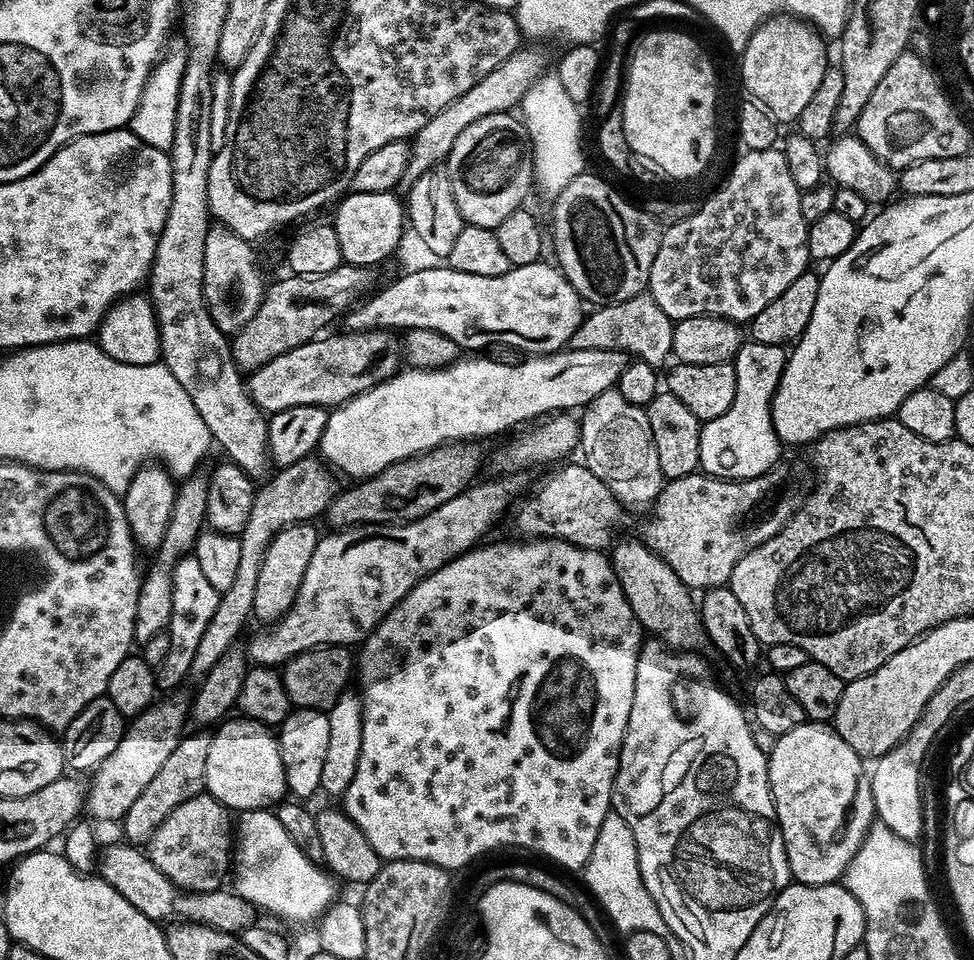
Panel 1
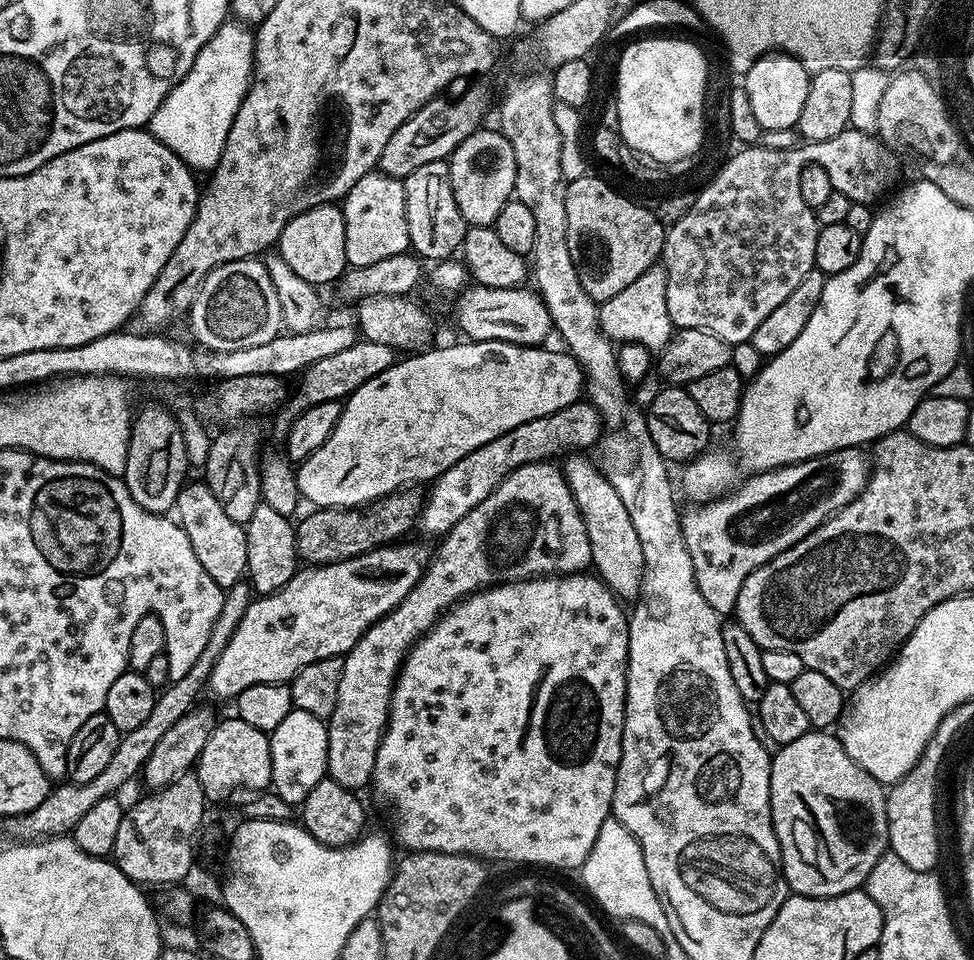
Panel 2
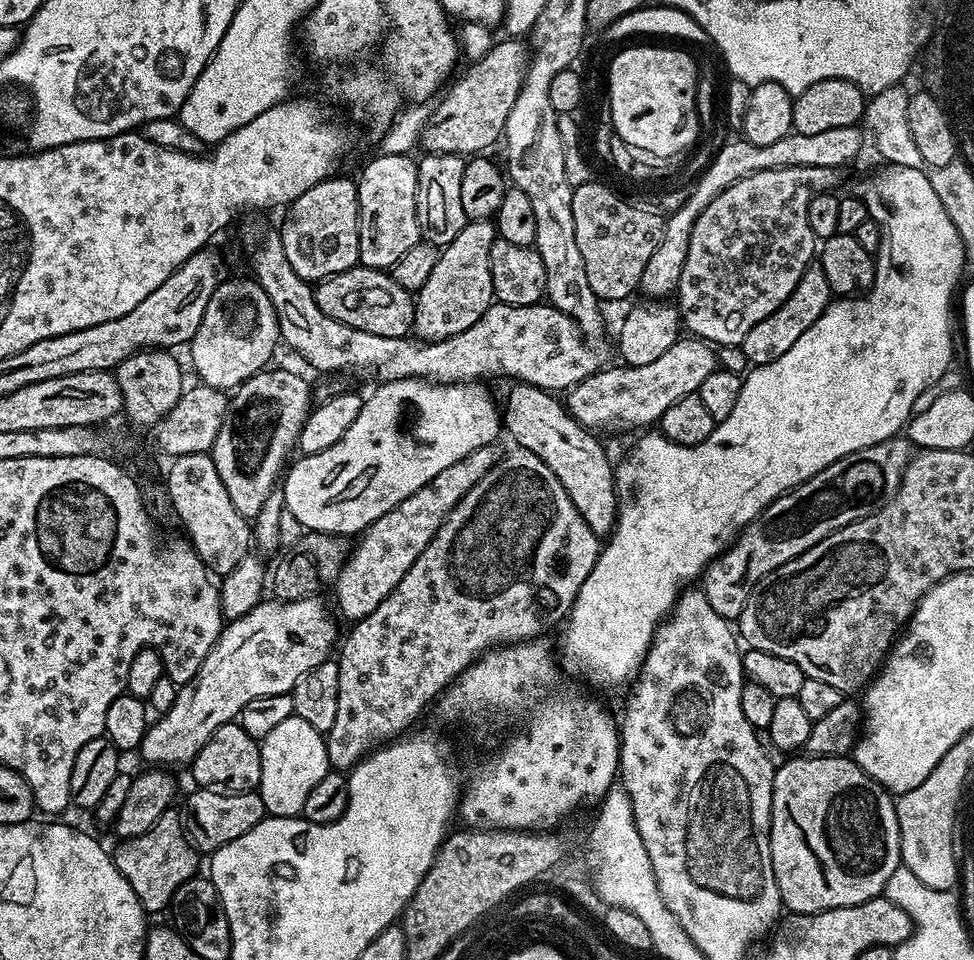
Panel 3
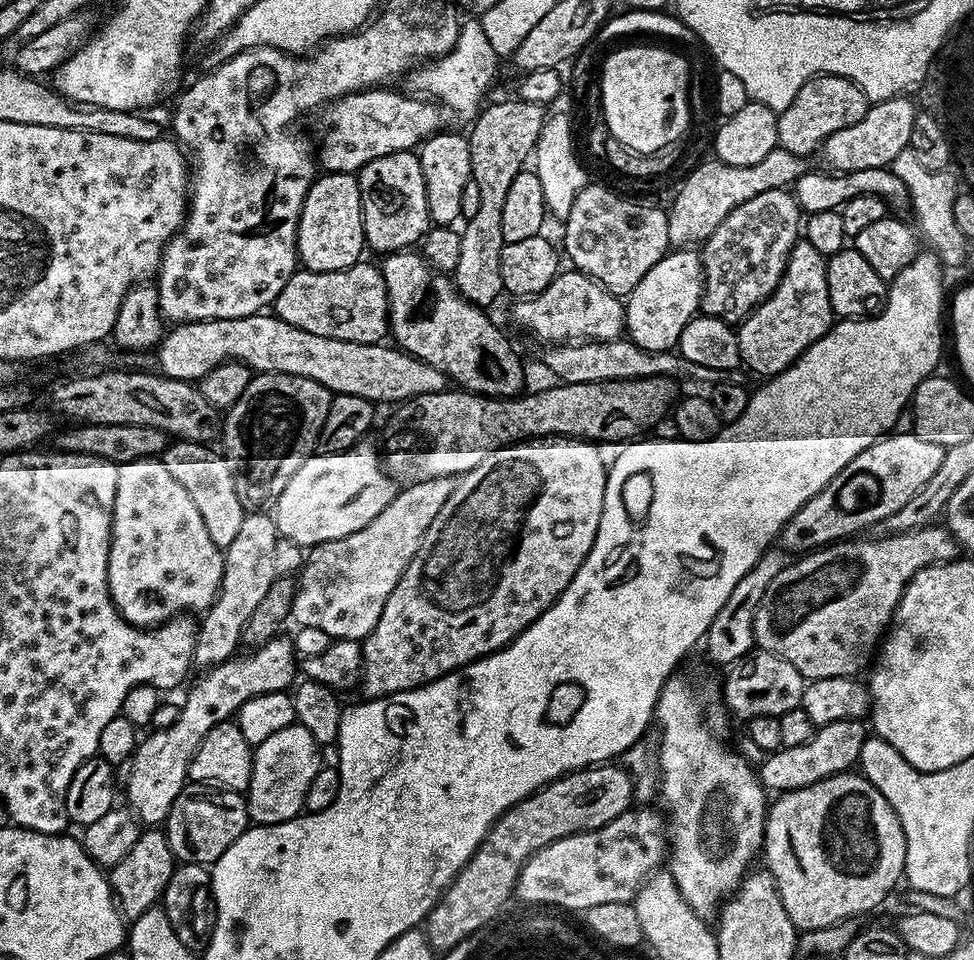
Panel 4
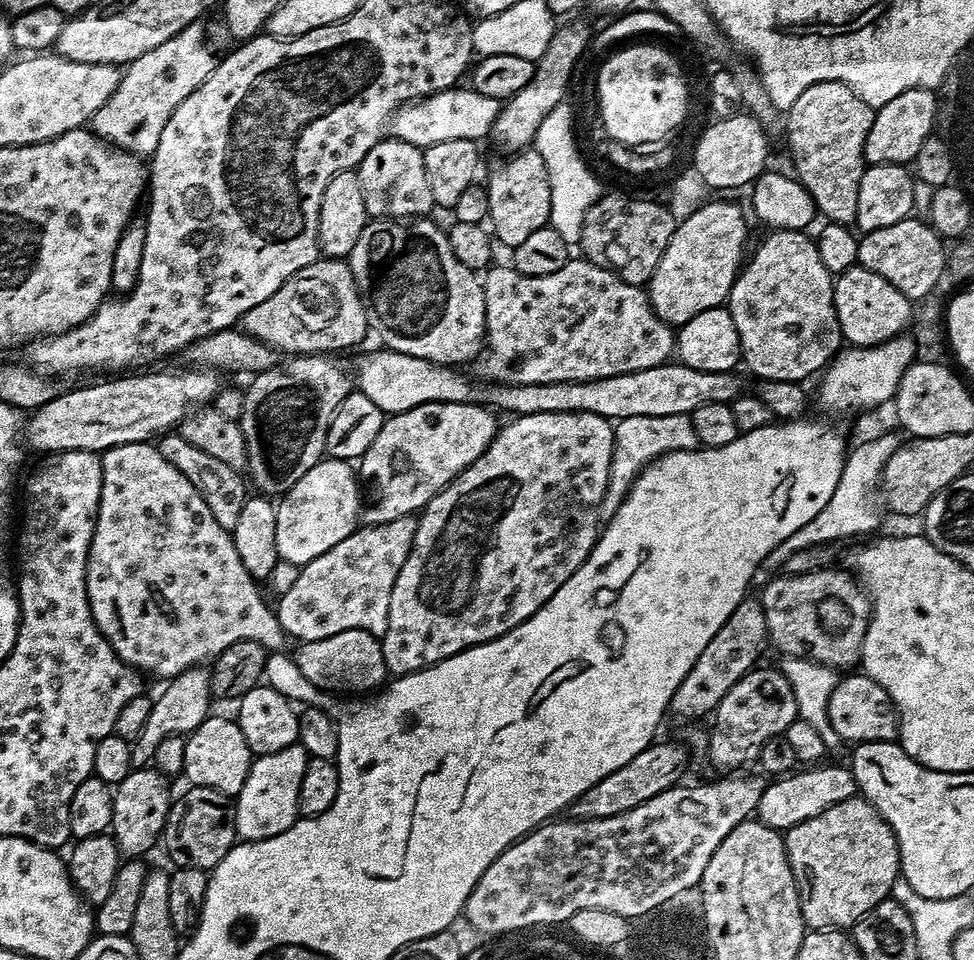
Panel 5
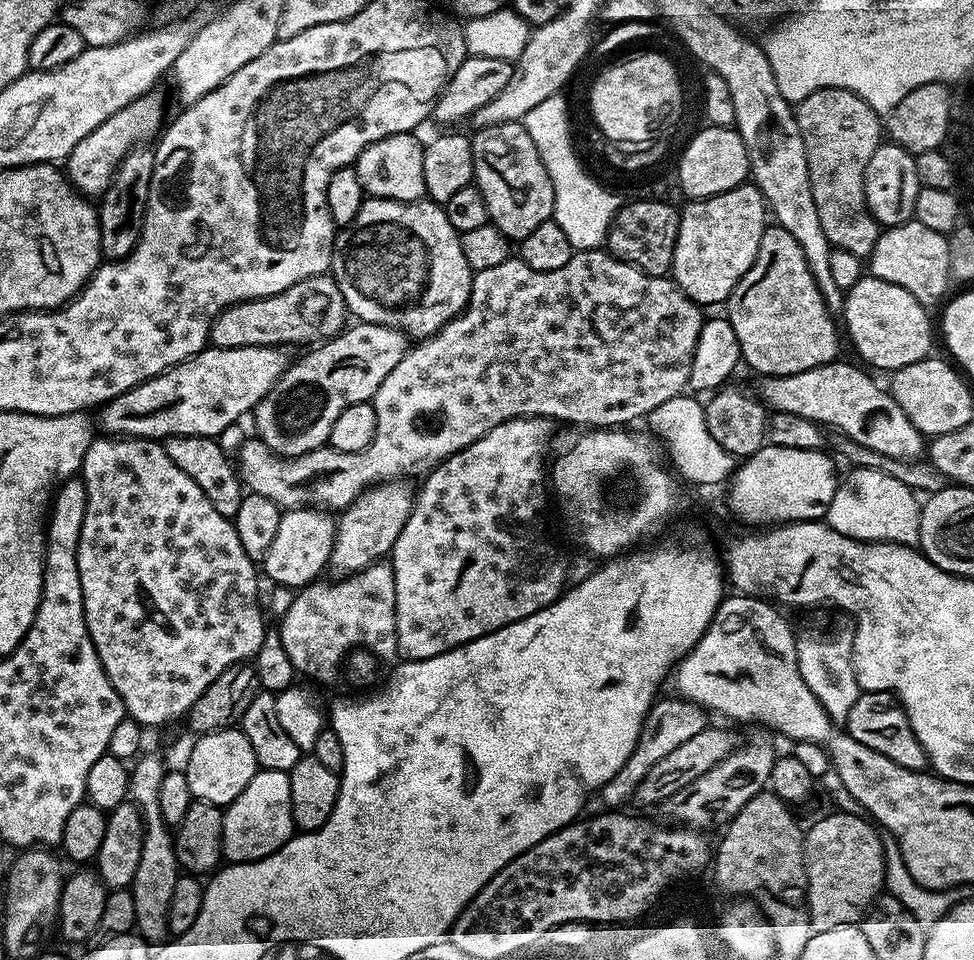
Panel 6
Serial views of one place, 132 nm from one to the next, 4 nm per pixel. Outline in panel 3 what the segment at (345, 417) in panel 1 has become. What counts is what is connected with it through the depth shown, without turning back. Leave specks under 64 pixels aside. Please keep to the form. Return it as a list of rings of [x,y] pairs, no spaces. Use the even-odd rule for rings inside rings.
[[[414,377],[383,381],[378,386],[381,388],[374,389],[372,397],[369,395],[365,399],[350,430],[346,430],[330,450],[313,456],[301,455],[300,461],[287,469],[282,480],[285,509],[309,532],[332,532],[349,538],[363,533],[369,524],[398,506],[402,498],[410,498],[414,490],[442,474],[446,466],[454,466],[454,462],[466,458],[470,450],[478,450],[478,446],[486,446],[497,439],[496,435],[502,432],[502,412],[482,385],[480,382],[441,384]]]

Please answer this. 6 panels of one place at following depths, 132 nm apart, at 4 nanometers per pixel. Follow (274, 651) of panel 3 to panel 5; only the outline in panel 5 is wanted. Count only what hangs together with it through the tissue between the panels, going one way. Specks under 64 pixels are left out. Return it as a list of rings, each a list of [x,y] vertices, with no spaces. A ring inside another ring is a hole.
[[[140,766],[115,785],[112,797],[112,827],[110,835],[116,842],[121,857],[144,858],[161,839],[168,811],[172,808],[173,793],[168,793],[169,777],[152,766]]]

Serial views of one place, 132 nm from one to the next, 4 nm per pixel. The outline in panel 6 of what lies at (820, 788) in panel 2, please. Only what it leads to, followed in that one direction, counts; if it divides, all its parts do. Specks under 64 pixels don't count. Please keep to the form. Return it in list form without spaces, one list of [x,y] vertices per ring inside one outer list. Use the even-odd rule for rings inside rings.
[[[854,812],[833,813],[822,817],[812,829],[809,827],[804,838],[808,917],[813,932],[856,924],[884,888],[884,842],[877,825]]]

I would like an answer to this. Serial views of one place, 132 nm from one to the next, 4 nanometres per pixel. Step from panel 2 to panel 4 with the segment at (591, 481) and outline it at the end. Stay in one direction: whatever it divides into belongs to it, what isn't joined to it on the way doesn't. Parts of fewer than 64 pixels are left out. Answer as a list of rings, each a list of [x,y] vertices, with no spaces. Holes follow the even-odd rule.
[[[419,251],[390,252],[383,260],[382,273],[388,287],[388,327],[391,339],[396,339],[393,341],[403,351],[434,366],[449,381],[457,380],[461,389],[474,392],[477,396],[511,398],[525,391],[524,368],[520,365],[520,356],[504,337],[503,330],[487,316],[489,313],[485,309],[461,296],[455,283],[445,273],[437,272]]]

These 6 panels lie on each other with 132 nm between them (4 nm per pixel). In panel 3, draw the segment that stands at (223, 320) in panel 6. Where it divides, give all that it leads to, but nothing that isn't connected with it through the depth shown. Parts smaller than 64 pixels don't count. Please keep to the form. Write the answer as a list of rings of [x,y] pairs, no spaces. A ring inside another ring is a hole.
[[[357,266],[337,276],[330,276],[327,280],[319,281],[314,291],[317,305],[321,307],[322,312],[329,315],[330,318],[340,320],[346,326],[357,327],[358,330],[369,331],[370,334],[396,339],[407,337],[413,331],[416,322],[416,302],[413,293],[398,286],[398,282],[394,282],[387,271]]]

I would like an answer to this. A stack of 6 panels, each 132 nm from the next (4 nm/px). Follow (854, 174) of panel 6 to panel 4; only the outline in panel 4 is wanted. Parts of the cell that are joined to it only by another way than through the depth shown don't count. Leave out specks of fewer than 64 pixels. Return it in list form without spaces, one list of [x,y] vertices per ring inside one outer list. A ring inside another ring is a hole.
[[[812,76],[794,94],[794,102],[777,115],[779,147],[790,150],[795,156],[811,157],[811,152],[819,153],[830,134],[838,134],[846,126],[854,126],[868,113],[870,102],[863,90],[841,76]]]

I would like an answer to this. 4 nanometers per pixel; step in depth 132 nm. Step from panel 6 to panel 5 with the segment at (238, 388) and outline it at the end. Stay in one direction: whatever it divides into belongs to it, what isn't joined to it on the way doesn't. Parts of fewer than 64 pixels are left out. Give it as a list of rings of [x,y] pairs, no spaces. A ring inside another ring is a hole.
[[[192,368],[188,372],[144,372],[141,376],[120,376],[117,380],[104,380],[101,384],[88,384],[85,388],[61,391],[50,402],[31,413],[26,420],[26,444],[29,449],[44,454],[62,452],[95,452],[103,454],[108,448],[119,444],[142,444],[155,441],[171,433],[185,416],[197,406],[208,406],[222,389],[215,371]]]

